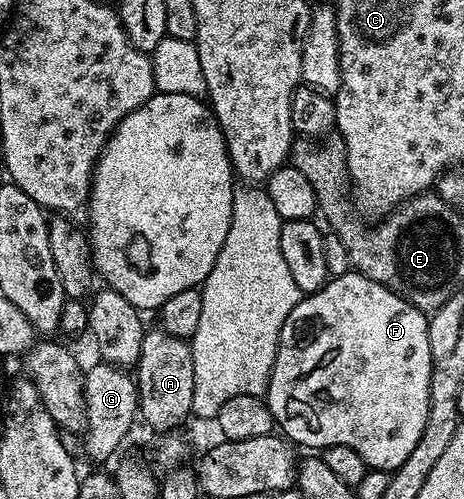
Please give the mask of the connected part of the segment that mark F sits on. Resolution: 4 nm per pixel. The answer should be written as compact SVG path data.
M347 269L344 275L339 275L336 279L335 276L328 278L319 291L304 294L293 309L293 313L289 313L289 317L291 321L323 321L323 345L325 347L333 347L333 365L325 365L323 367L323 375L317 379L317 383L315 383L315 379L311 379L313 383L311 383L311 387L303 389L303 395L299 397L301 401L297 401L295 405L293 403L291 405L281 403L281 415L275 419L278 430L292 444L300 443L303 447L346 449L360 455L367 462L368 468L394 473L403 464L405 457L409 457L409 453L413 453L414 447L417 446L417 441L421 441L421 432L425 430L425 421L429 417L431 354L429 353L429 329L427 328L428 316L421 309L414 307L409 301L405 301L405 297L393 293L393 289L389 289L369 277L365 277L360 271Z

